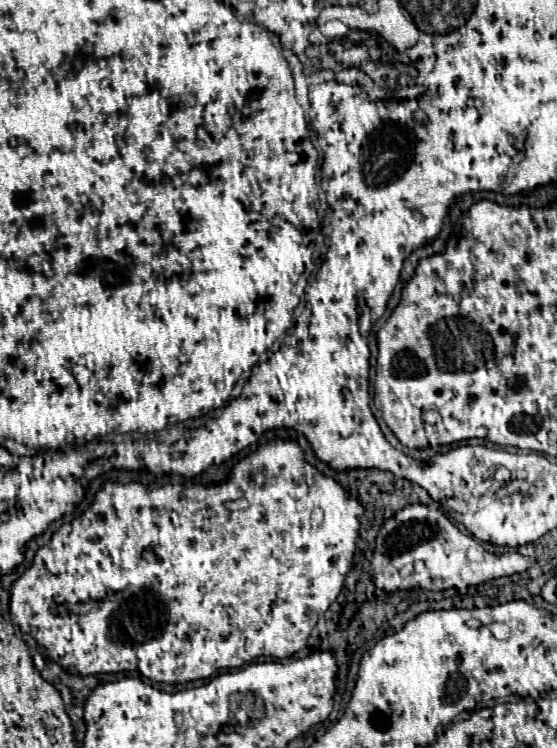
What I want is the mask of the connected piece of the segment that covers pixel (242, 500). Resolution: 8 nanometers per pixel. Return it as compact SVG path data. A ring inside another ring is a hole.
M272 439L264 445L260 445L254 453L250 453L248 457L240 459L234 467L232 467L232 473L228 475L228 479L224 483L218 483L218 485L192 485L192 487L184 487L180 483L166 483L166 485L160 485L156 489L148 489L146 485L142 483L114 483L114 481L106 481L94 495L94 501L86 507L86 511L72 519L70 523L64 523L50 539L50 543L46 543L44 547L40 547L32 559L32 565L12 583L10 587L10 603L8 603L8 609L10 609L10 615L12 619L20 625L20 629L24 633L30 633L36 643L42 647L42 653L44 657L48 657L50 661L58 663L66 673L70 675L96 675L96 673L120 673L120 671L138 671L140 675L148 677L150 681L158 681L158 683L168 683L168 685L176 685L176 683L188 683L188 681L196 681L196 679L206 679L210 677L214 671L218 669L228 669L228 667L242 667L244 663L250 663L252 659L256 657L274 657L274 659L286 659L290 655L294 655L296 651L304 649L306 647L306 641L308 641L308 635L312 633L312 629L316 627L316 621L328 611L328 607L334 603L334 599L338 597L338 593L342 591L344 587L344 579L346 579L346 573L350 571L352 567L352 561L354 561L354 551L356 551L356 541L360 537L360 527L362 527L362 515L364 515L364 507L360 505L360 497L358 495L352 495L350 491L344 489L344 485L340 485L336 479L332 477L326 477L318 471L318 479L316 479L316 473L318 471L314 465L310 465L306 461L306 455L304 455L304 449L296 443L296 441L284 441L284 439Z

